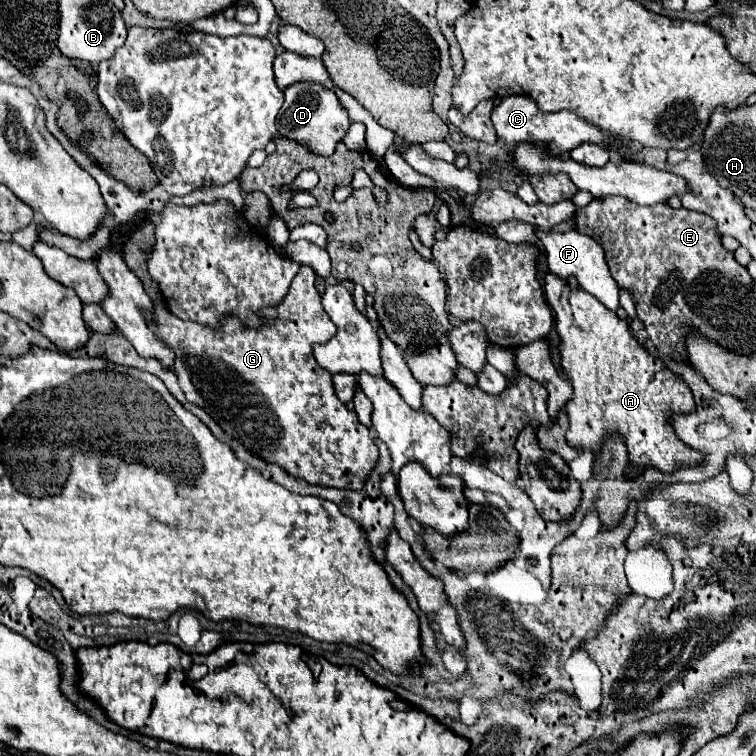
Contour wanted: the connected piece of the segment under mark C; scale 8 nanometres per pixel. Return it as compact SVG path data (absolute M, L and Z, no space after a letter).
M510 96L504 98L494 110L492 110L492 124L496 128L496 134L500 140L506 142L506 150L512 150L516 142L550 142L550 150L558 154L566 154L572 148L576 148L582 142L594 142L600 146L608 144L608 138L602 136L602 130L594 124L588 124L586 120L578 118L572 112L542 112L536 102L528 96Z

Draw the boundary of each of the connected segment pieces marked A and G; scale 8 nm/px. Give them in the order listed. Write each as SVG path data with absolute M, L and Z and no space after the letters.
M548 270L544 276L544 294L550 308L556 314L556 332L560 338L560 344L558 344L560 366L574 388L574 396L566 404L566 414L570 418L570 430L566 432L568 444L574 448L586 448L598 454L602 448L604 436L608 432L620 432L626 438L628 458L632 464L628 476L636 476L644 468L674 472L680 464L698 464L702 456L690 450L686 444L682 444L670 426L670 416L674 412L694 410L694 398L686 382L674 372L670 372L660 358L654 358L644 348L644 344L640 344L638 338L634 338L630 324L626 320L620 320L616 312L608 310L600 300L592 298L592 294L588 294L586 290L580 290L580 286L572 288L566 280L556 278L556 274Z
M300 266L284 302L280 306L260 310L260 314L268 318L260 330L244 328L236 318L228 318L220 330L210 330L197 322L176 318L164 304L154 304L150 312L150 326L156 330L156 338L160 338L160 342L176 354L174 374L186 394L186 400L204 408L226 434L240 440L266 462L274 462L288 474L310 484L358 490L378 460L378 448L370 438L370 430L360 424L356 414L336 398L332 374L328 374L328 370L324 370L312 354L312 344L328 342L336 334L336 326L324 312L314 282L314 270L310 266Z

